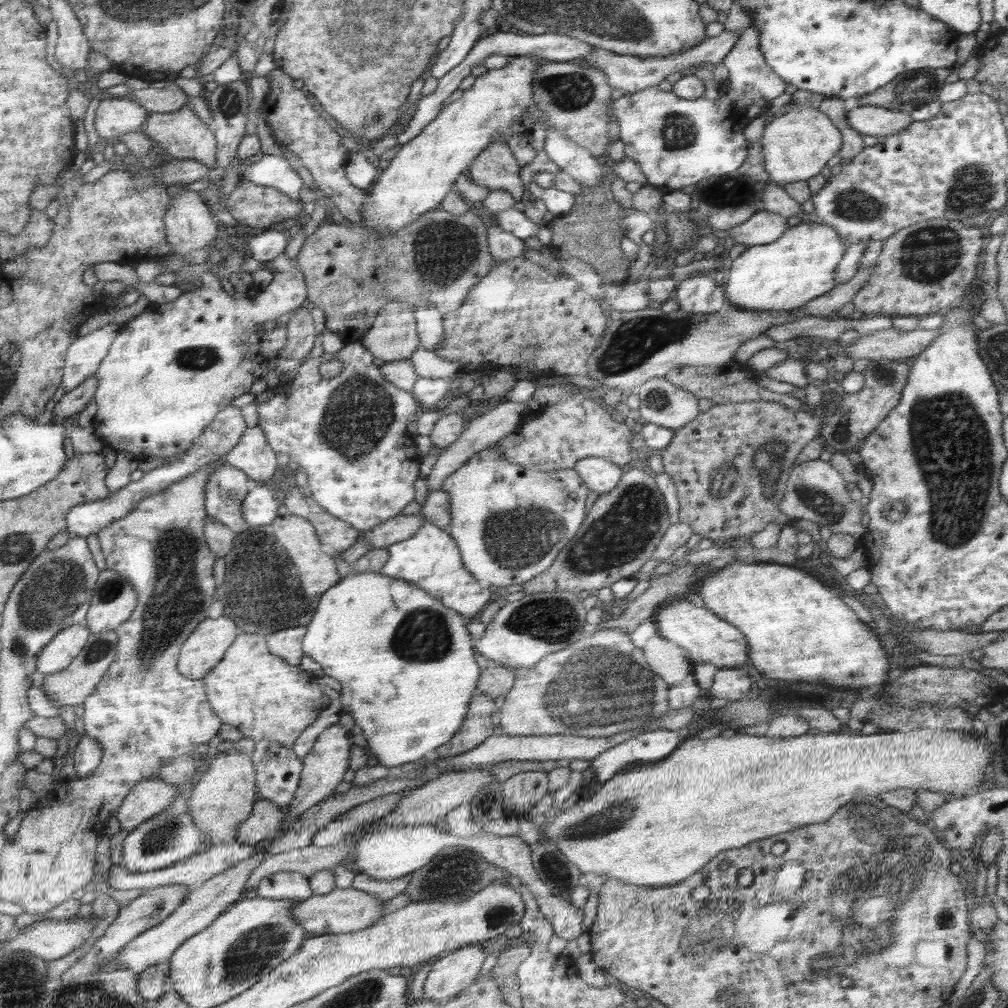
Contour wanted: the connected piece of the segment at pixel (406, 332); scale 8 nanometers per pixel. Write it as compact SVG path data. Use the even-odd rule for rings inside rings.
M402 301L386 304L374 326L363 336L363 346L385 362L410 360L421 345L418 322L414 322L412 309L412 305Z

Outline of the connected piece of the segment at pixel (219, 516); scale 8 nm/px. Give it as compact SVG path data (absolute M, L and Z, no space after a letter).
M228 464L219 466L207 482L206 511L208 518L221 522L230 528L240 526L242 530L246 530L250 526L246 525L246 521L242 519L242 501L245 500L251 489L251 480L243 470Z

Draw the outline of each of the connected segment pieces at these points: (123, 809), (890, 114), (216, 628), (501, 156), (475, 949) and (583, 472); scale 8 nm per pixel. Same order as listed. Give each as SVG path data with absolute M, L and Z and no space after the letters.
M157 776L146 778L135 784L114 815L118 818L121 829L130 832L171 806L175 796L175 785L168 784Z
M850 104L847 123L868 136L890 136L902 133L914 121L911 113L888 110L879 106Z
M226 616L204 620L204 626L200 626L192 638L184 641L178 668L184 676L194 680L206 677L223 660L224 654L238 637L236 634L240 633L236 624Z
M491 142L467 172L474 182L491 190L508 191L516 201L522 201L524 185L518 176L520 168L514 156L507 143Z
M484 943L464 945L433 961L424 981L422 1000L447 1003L476 980L486 960Z
M586 457L573 468L588 490L600 495L611 493L622 481L622 468L604 457Z

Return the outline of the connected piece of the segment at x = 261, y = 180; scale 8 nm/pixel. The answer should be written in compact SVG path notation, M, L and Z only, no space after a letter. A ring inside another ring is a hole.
M264 156L240 175L240 180L278 189L293 199L300 199L299 192L304 186L298 173L292 172L289 162L283 156Z

